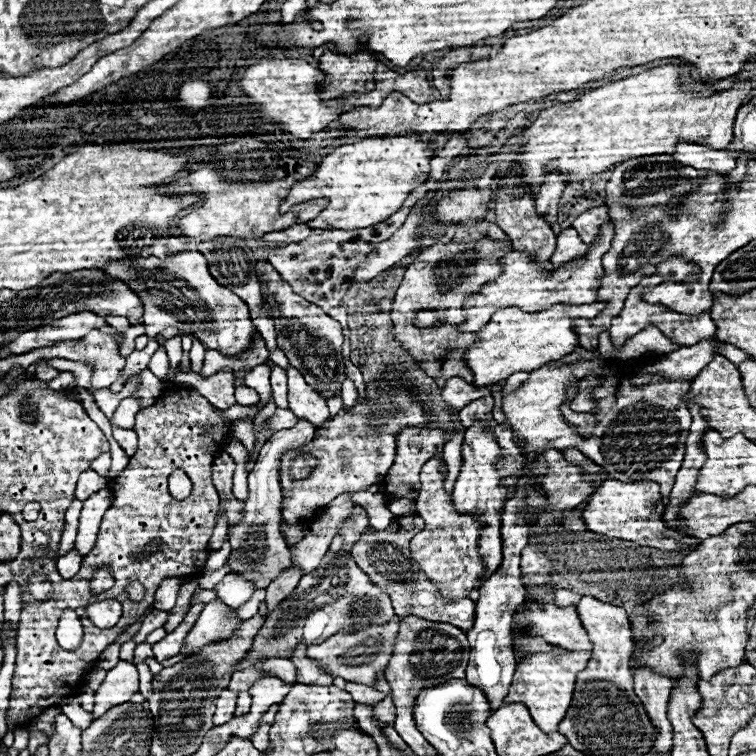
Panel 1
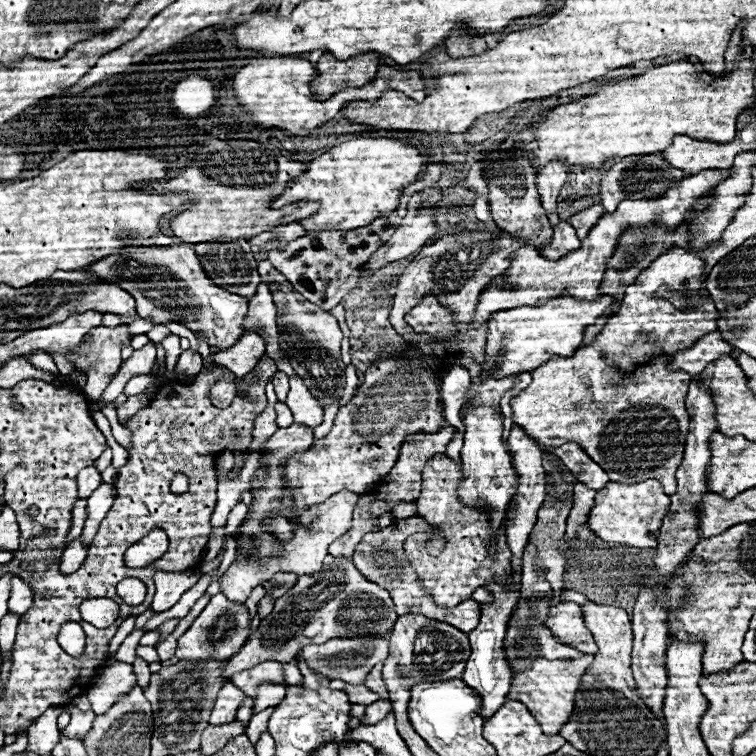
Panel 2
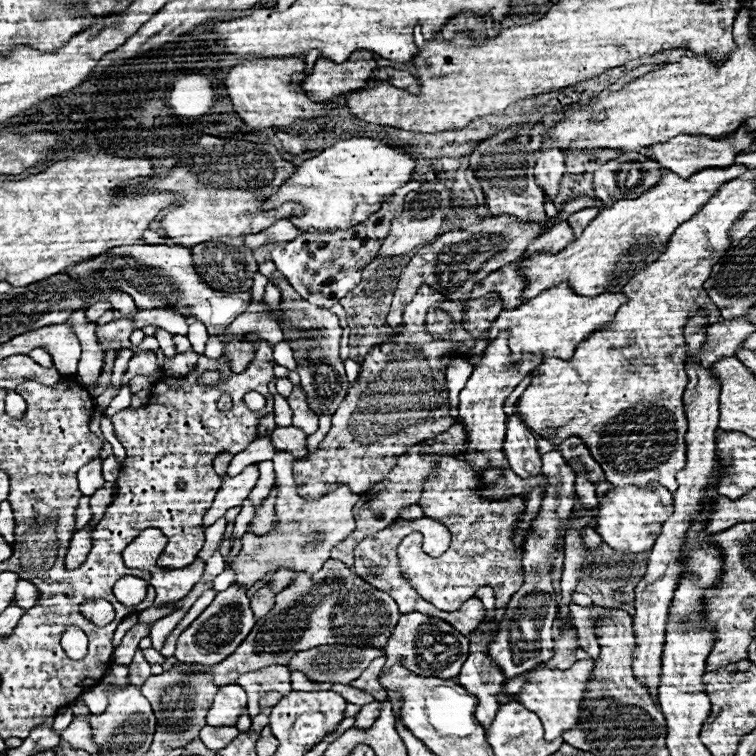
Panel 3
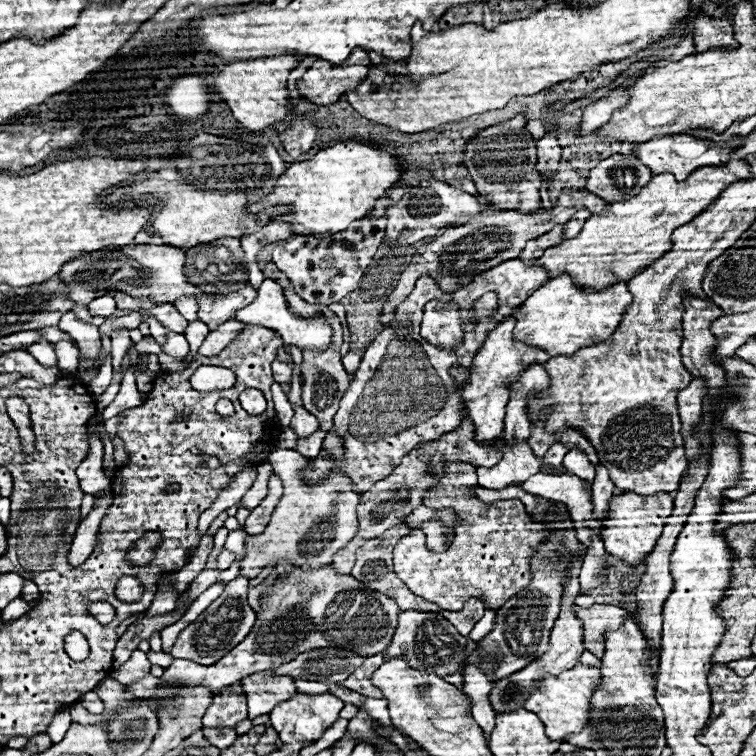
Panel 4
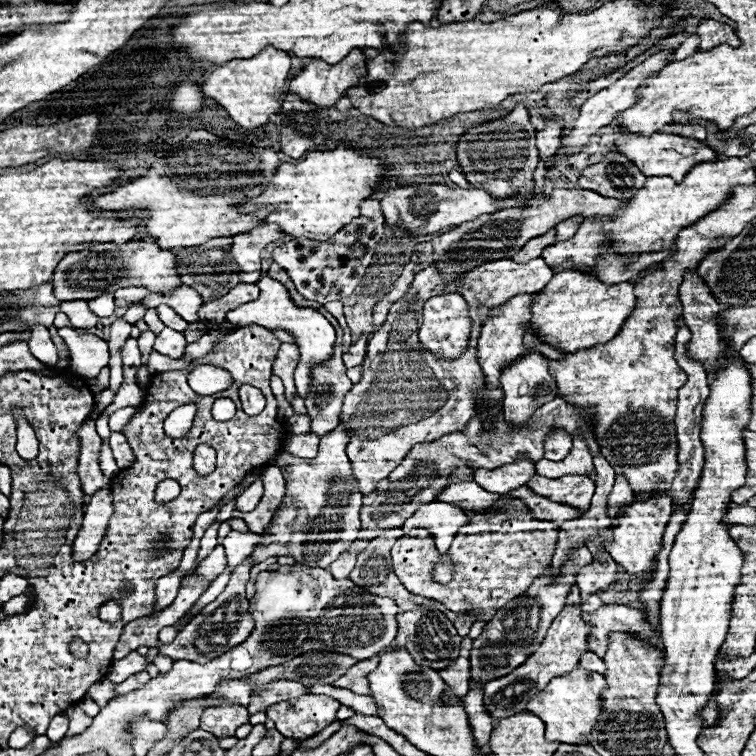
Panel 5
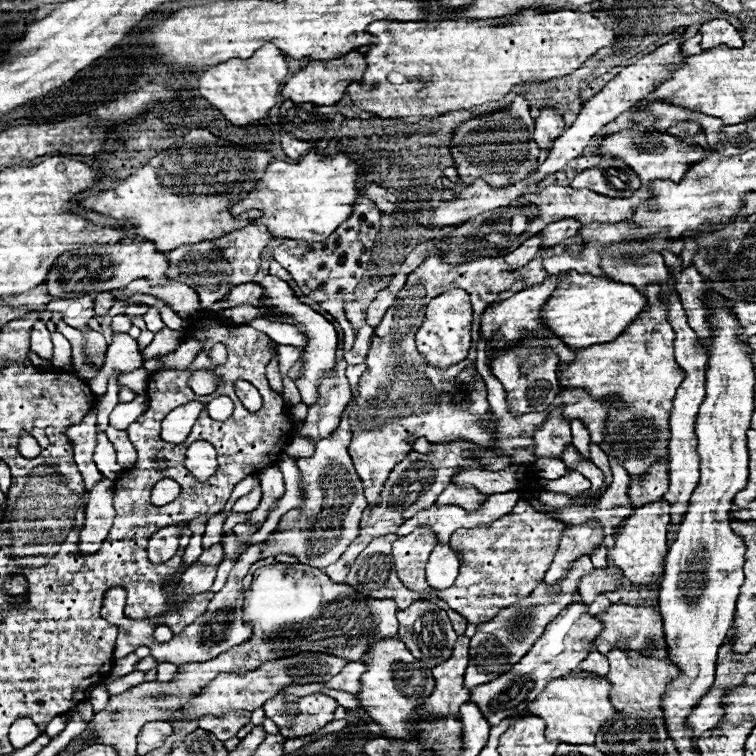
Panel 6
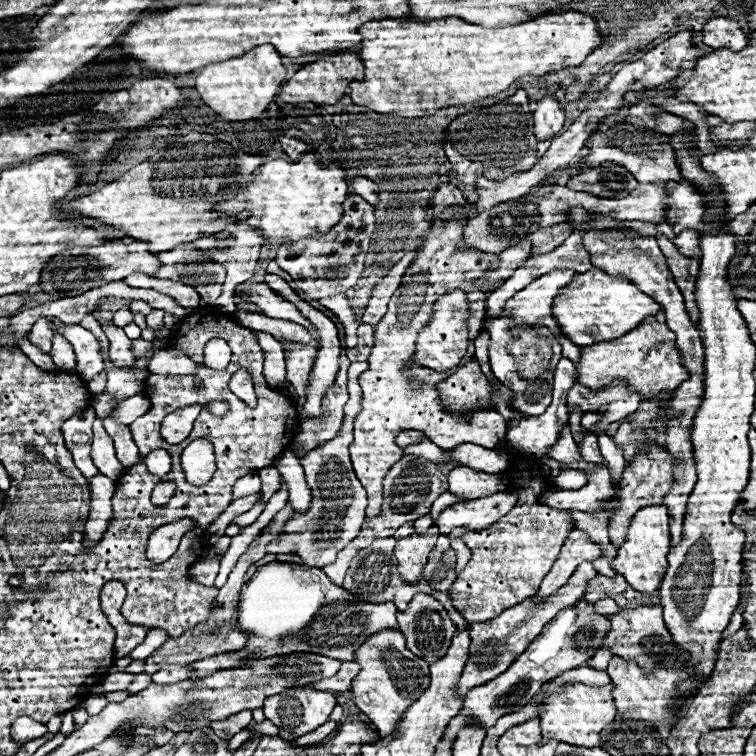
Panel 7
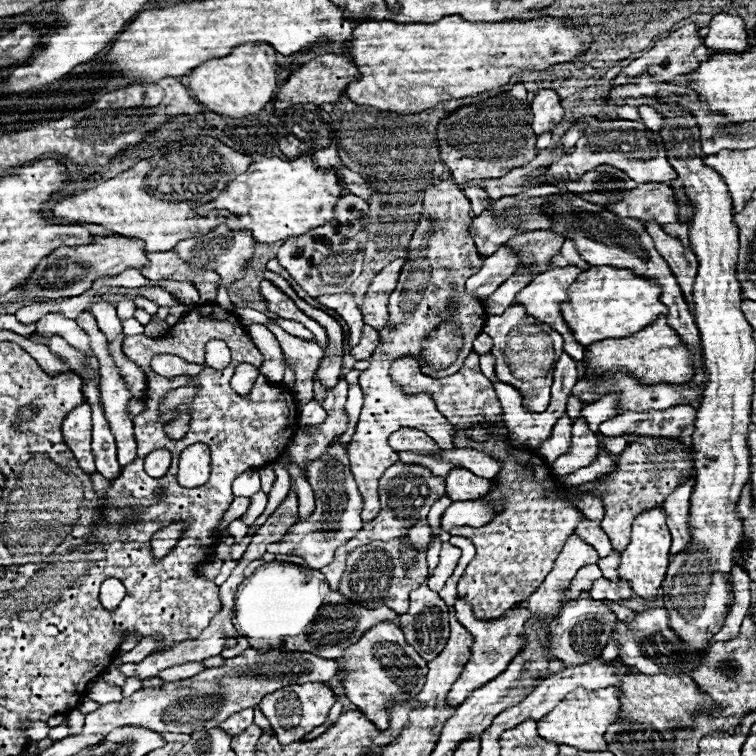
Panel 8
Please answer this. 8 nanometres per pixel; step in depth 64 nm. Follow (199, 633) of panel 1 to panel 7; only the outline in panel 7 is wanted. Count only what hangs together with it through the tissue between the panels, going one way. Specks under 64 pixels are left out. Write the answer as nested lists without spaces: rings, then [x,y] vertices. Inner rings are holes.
[[[286,504],[274,518],[272,522],[268,524],[268,528],[248,546],[248,550],[240,556],[238,564],[234,566],[234,570],[230,572],[228,576],[228,582],[220,588],[216,600],[214,600],[214,608],[212,608],[212,616],[202,624],[202,626],[196,626],[192,632],[184,632],[184,636],[176,638],[176,640],[168,640],[166,644],[162,644],[158,650],[154,650],[156,654],[148,656],[146,662],[144,662],[144,674],[152,676],[156,674],[160,668],[168,666],[168,664],[192,664],[192,662],[198,662],[198,660],[204,660],[208,656],[218,656],[218,654],[224,654],[224,652],[230,652],[230,650],[240,650],[246,640],[248,640],[248,634],[240,632],[238,624],[236,624],[236,604],[238,604],[238,596],[240,596],[240,588],[244,584],[244,574],[246,570],[256,562],[260,560],[264,554],[266,554],[266,544],[276,540],[284,530],[284,524],[294,516],[294,508],[290,504]]]

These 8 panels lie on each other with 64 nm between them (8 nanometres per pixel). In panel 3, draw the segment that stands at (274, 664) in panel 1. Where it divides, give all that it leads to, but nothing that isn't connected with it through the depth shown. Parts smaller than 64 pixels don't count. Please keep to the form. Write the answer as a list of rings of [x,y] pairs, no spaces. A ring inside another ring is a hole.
[[[292,672],[292,689],[304,692],[312,692],[312,690],[329,690],[332,683],[312,684],[312,680],[308,680],[304,674],[300,672]]]

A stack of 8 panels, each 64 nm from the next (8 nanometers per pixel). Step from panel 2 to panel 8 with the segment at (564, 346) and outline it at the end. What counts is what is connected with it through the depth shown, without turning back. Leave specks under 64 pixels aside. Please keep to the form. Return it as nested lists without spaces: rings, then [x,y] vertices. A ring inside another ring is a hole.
[[[592,266],[568,290],[570,302],[564,304],[564,320],[584,346],[606,338],[624,338],[650,326],[660,314],[668,314],[668,308],[660,302],[660,292],[662,288],[654,280],[636,276],[628,268]]]

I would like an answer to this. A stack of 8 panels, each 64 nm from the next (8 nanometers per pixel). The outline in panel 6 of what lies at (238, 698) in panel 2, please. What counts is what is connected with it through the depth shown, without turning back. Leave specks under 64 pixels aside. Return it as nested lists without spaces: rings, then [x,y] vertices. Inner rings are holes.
[[[230,712],[228,716],[204,716],[200,720],[200,728],[212,732],[218,740],[230,740],[236,732],[250,722],[252,712]]]

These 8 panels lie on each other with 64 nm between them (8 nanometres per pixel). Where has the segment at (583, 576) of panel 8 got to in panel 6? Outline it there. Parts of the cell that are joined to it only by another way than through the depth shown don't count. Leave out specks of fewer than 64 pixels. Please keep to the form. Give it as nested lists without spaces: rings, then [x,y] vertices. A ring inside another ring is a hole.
[[[582,556],[572,566],[572,572],[568,572],[564,584],[546,588],[546,584],[542,581],[540,586],[534,588],[534,592],[530,596],[500,610],[498,616],[488,620],[486,624],[478,624],[476,634],[470,638],[470,662],[468,662],[468,668],[464,674],[464,688],[476,688],[476,686],[486,684],[488,680],[494,680],[496,676],[508,672],[508,668],[512,668],[512,664],[516,664],[516,660],[520,660],[520,656],[524,656],[528,652],[528,648],[532,648],[532,644],[542,636],[546,624],[552,622],[560,614],[562,608],[566,608],[568,604],[574,602],[572,598],[574,598],[574,594],[578,594],[580,578],[590,574],[592,570],[594,570],[594,566],[592,566],[590,558]]]

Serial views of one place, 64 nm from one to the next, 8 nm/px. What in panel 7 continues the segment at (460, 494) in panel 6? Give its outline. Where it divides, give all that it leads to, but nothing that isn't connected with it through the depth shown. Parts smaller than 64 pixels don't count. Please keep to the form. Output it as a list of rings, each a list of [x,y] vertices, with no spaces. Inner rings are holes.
[[[444,492],[434,504],[432,504],[432,508],[430,508],[430,516],[432,516],[432,520],[436,520],[438,518],[438,514],[446,508],[446,506],[452,505],[452,502],[456,502],[456,500],[460,500],[460,498],[456,498],[456,496],[452,496],[450,492]]]

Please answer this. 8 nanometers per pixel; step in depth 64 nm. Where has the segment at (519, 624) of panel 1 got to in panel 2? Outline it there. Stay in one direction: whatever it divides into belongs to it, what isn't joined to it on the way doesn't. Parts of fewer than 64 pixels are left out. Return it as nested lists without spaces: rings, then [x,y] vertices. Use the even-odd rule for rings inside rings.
[[[556,604],[548,614],[550,632],[562,642],[584,654],[596,654],[598,646],[584,624],[584,614],[578,604]]]

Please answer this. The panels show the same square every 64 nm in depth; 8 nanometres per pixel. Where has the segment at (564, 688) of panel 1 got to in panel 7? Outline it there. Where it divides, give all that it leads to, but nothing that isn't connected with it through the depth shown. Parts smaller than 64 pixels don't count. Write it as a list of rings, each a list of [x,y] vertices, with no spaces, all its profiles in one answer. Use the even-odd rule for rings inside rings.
[[[576,684],[572,688],[566,688],[564,692],[558,692],[556,696],[548,696],[548,704],[544,704],[544,712],[540,714],[542,736],[548,740],[558,740],[582,748],[602,746],[600,732],[616,716],[612,690],[614,690],[612,684],[604,688],[590,688],[584,684]]]

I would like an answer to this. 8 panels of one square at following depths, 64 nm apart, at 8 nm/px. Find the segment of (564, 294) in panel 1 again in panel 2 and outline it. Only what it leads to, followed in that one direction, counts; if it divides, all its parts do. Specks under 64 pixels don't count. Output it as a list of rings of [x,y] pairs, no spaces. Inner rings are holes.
[[[716,170],[698,172],[696,176],[674,182],[664,194],[660,194],[656,198],[622,200],[618,204],[616,212],[612,212],[612,214],[606,212],[594,224],[594,228],[590,228],[588,236],[582,240],[582,246],[578,250],[568,252],[560,260],[548,260],[542,254],[538,254],[538,250],[532,246],[520,248],[520,252],[516,252],[516,256],[512,256],[512,260],[510,260],[510,268],[508,268],[510,288],[486,288],[478,298],[476,316],[470,324],[474,328],[478,328],[482,322],[488,320],[490,312],[518,308],[518,306],[532,306],[540,300],[546,300],[548,296],[570,294],[570,296],[576,296],[578,300],[596,300],[598,288],[600,288],[604,272],[606,272],[606,262],[616,252],[618,240],[626,230],[644,228],[650,224],[658,224],[658,226],[664,226],[668,230],[674,230],[678,224],[682,224],[690,216],[694,202],[708,196],[730,174],[732,174],[732,170],[728,170],[728,172],[716,172]]]

